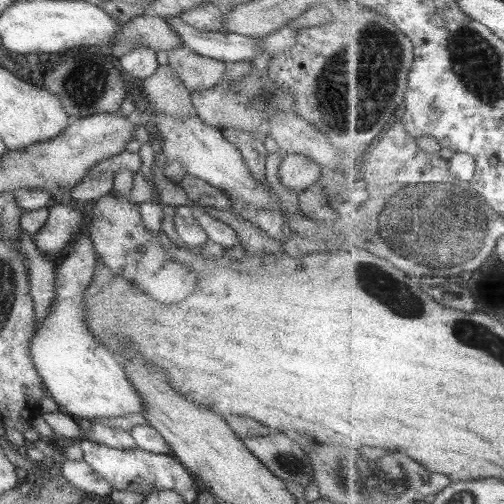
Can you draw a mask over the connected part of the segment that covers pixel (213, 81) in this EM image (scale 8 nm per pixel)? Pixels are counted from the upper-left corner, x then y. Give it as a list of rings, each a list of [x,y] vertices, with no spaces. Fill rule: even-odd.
[[[178,46],[168,52],[169,65],[190,90],[207,90],[222,82],[227,63],[200,56],[186,46]]]

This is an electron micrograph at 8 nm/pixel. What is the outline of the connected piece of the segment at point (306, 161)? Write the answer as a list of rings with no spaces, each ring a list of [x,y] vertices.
[[[287,153],[282,156],[277,176],[282,185],[299,194],[306,188],[315,187],[322,172],[321,166],[308,156]]]

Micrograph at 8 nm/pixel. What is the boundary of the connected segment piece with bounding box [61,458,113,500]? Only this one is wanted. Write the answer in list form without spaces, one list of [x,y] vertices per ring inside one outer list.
[[[65,459],[62,475],[78,490],[100,496],[103,500],[112,493],[112,484],[102,478],[88,462]]]

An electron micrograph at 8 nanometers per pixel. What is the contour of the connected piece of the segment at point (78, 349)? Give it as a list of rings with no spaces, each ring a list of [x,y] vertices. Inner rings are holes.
[[[80,232],[80,238],[77,237],[74,239],[74,252],[57,268],[54,304],[50,306],[48,316],[37,323],[32,336],[29,345],[32,363],[42,379],[46,394],[74,417],[94,420],[138,414],[144,405],[140,393],[128,379],[120,358],[95,338],[84,320],[86,310],[82,294],[95,274],[99,258],[88,236]]]

